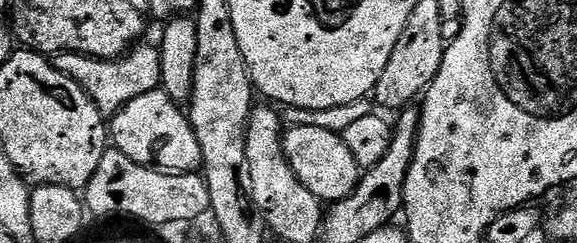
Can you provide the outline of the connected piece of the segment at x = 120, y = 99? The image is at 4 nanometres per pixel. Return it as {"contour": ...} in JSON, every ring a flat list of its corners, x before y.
{"contour":[[146,42,138,43,129,49,128,53,117,57,116,60,104,60,87,54,75,54,74,52,60,52,52,57,52,64,59,74,67,74,71,82,75,82,95,102,95,106,101,111,102,116,112,118,127,106,135,98,143,98,143,94,151,94,161,87,161,50,153,48]]}

